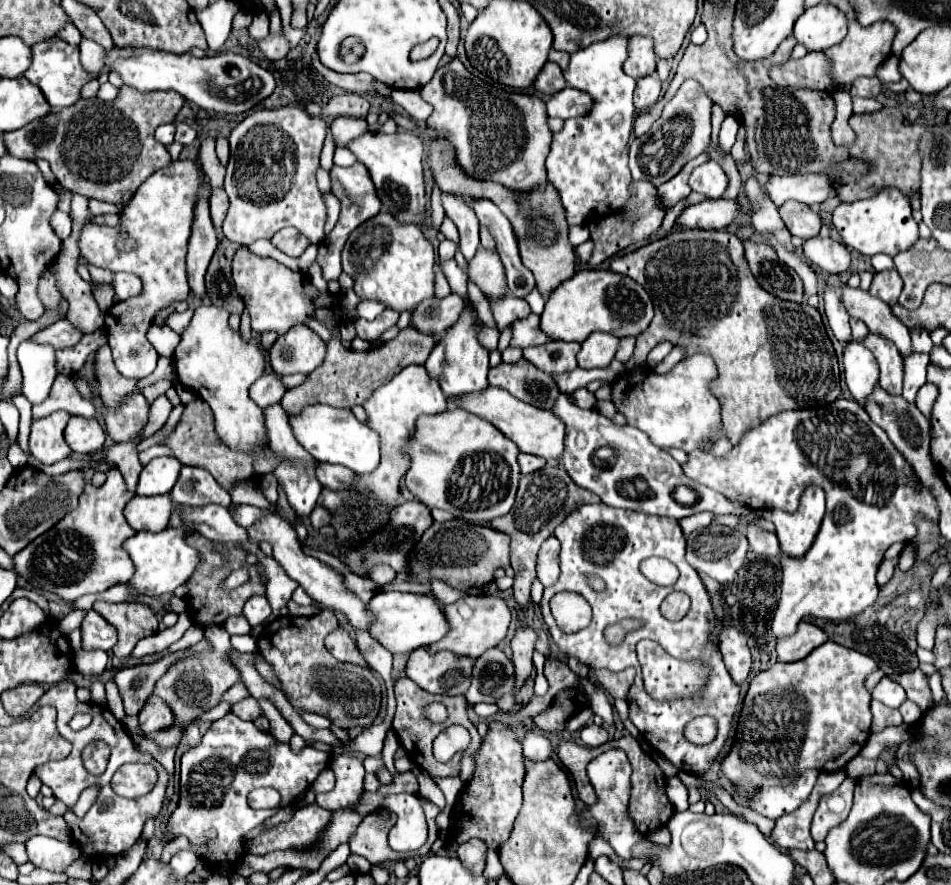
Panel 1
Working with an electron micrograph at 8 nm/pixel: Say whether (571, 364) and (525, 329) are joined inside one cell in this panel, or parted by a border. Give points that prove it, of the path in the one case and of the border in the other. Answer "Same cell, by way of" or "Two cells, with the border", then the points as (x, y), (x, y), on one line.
Two cells, with the border (524, 349), (531, 346), (540, 346), (543, 344), (547, 344), (547, 342), (552, 342), (552, 340)

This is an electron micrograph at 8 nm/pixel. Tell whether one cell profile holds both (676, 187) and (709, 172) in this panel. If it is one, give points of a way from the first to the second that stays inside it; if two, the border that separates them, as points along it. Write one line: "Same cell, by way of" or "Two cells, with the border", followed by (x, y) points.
Two cells, with the border (692, 191), (692, 188), (689, 184), (689, 178), (691, 177), (692, 171), (697, 166), (704, 164), (708, 160)

